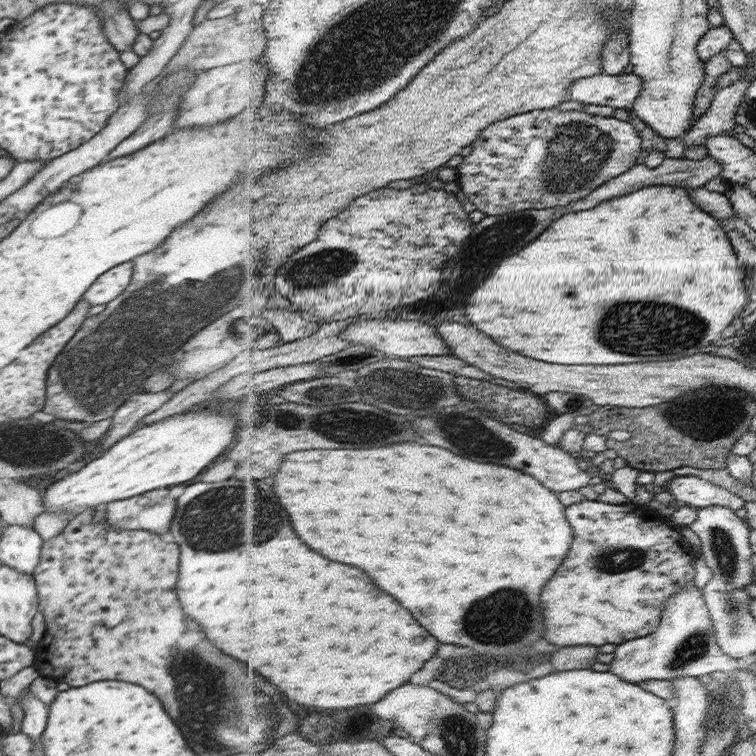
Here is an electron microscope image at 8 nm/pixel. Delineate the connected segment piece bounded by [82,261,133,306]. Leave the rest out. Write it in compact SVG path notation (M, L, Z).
M132 261L120 264L101 274L90 289L82 295L82 299L92 305L108 305L128 288L133 275Z

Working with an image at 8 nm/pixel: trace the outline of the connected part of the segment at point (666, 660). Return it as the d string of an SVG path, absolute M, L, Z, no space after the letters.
M688 581L687 585L668 601L662 615L661 625L655 633L646 637L635 638L628 644L622 644L622 646L618 645L618 650L615 651L618 656L610 664L612 666L610 670L614 670L614 674L620 674L622 678L628 678L628 682L634 683L644 682L644 680L673 680L677 676L700 677L718 671L728 674L738 672L743 664L728 656L717 642L716 626L702 592L703 589L698 588L694 581Z

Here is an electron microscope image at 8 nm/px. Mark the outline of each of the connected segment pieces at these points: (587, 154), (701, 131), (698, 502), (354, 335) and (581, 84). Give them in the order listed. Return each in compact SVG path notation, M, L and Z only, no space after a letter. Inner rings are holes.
M533 110L495 122L473 144L470 155L458 166L458 182L467 199L486 215L500 216L509 212L568 206L590 196L613 178L626 174L638 165L644 154L643 135L632 121L598 116L585 110Z
M742 77L737 82L717 91L703 116L686 132L685 146L705 146L708 137L731 134L734 125L737 124L736 109L744 100L744 95L752 81L750 77Z
M695 475L675 477L668 482L668 486L676 500L697 510L713 504L726 506L734 511L744 509L745 500L742 497Z
M372 319L354 323L343 332L343 336L351 340L352 344L363 343L376 350L384 352L386 355L396 357L406 356L442 356L453 354L450 345L442 338L439 327L434 326L433 322L428 320L390 320L390 319Z
M635 71L619 75L603 72L588 78L581 78L571 88L569 98L586 105L602 104L627 109L634 106L644 87L644 79Z

